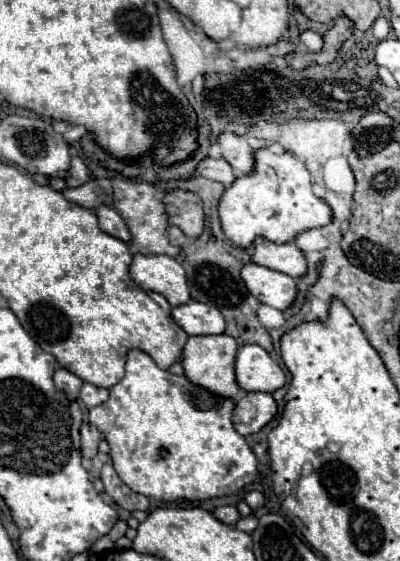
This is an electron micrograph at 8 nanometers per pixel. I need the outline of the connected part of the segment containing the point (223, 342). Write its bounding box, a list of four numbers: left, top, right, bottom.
[182,333,238,397]

